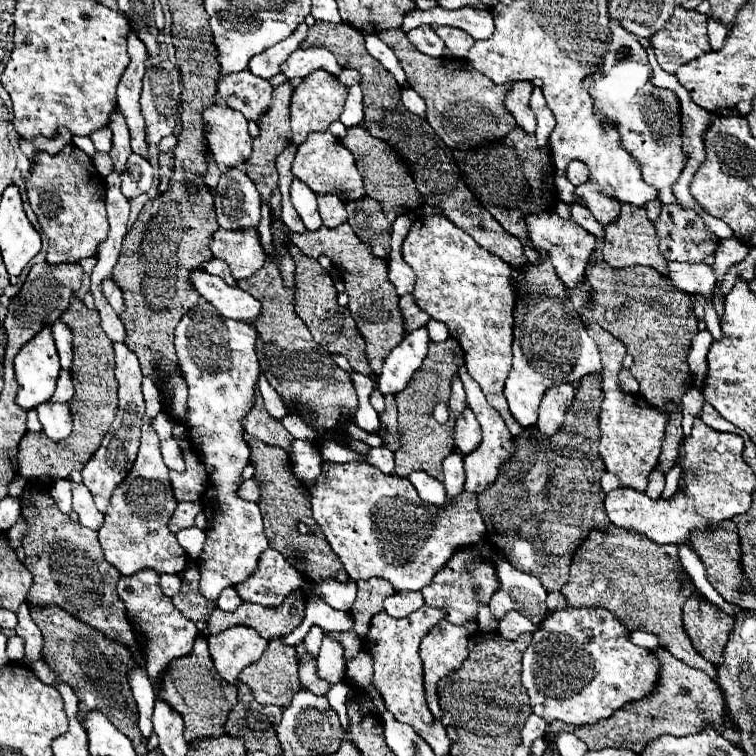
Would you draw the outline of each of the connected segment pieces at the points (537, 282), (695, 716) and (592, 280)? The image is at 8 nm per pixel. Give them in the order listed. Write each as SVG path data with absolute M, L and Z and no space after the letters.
M549 255L539 257L531 265L515 267L511 283L515 287L513 311L513 369L505 381L505 397L509 411L521 427L537 423L537 407L543 393L557 383L577 383L589 373L601 371L597 343L587 335L587 329L569 301L569 287L553 271Z
M661 647L655 649L653 653L659 659L661 669L659 669L657 685L647 697L629 701L627 705L617 709L611 717L601 719L593 725L573 727L563 721L551 721L547 725L545 739L551 743L551 737L555 733L567 731L567 733L573 733L579 739L583 739L591 751L605 749L605 747L617 747L617 749L625 747L625 749L633 749L635 753L641 753L651 739L657 739L663 733L681 737L681 735L699 733L701 729L705 729L709 725L713 725L717 731L721 731L723 715L725 715L725 699L723 699L717 683L711 681L711 677L707 673L685 665L683 661L679 661L677 657L673 657L669 651L665 651Z
M605 261L593 263L587 269L585 283L591 285L593 303L581 311L583 321L599 323L625 343L627 353L635 359L631 373L639 381L639 393L645 401L661 409L669 401L681 403L681 395L693 387L687 353L691 339L699 331L691 295L673 289L673 285L651 267L615 269Z

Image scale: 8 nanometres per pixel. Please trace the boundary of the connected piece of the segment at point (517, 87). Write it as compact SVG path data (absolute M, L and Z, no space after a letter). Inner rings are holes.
M517 81L513 85L513 89L509 91L505 103L507 103L507 109L513 113L515 121L519 127L523 127L527 133L533 133L535 131L535 115L529 107L529 97L531 97L531 83L529 81Z

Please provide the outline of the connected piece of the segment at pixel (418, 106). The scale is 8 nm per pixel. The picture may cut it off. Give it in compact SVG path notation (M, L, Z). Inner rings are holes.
M405 89L401 101L403 101L403 105L405 105L411 113L415 113L415 115L419 115L419 117L425 117L427 107L425 107L425 103L421 101L421 97L419 97L413 89Z

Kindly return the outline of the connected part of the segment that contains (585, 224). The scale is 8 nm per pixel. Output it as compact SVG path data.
M571 203L571 209L573 209L573 221L577 223L577 225L581 225L583 229L587 229L591 235L595 235L599 241L605 241L605 227L603 227L603 223L599 223L595 217L593 217L593 213L589 211L589 209L585 209L585 207L581 207L579 203Z

